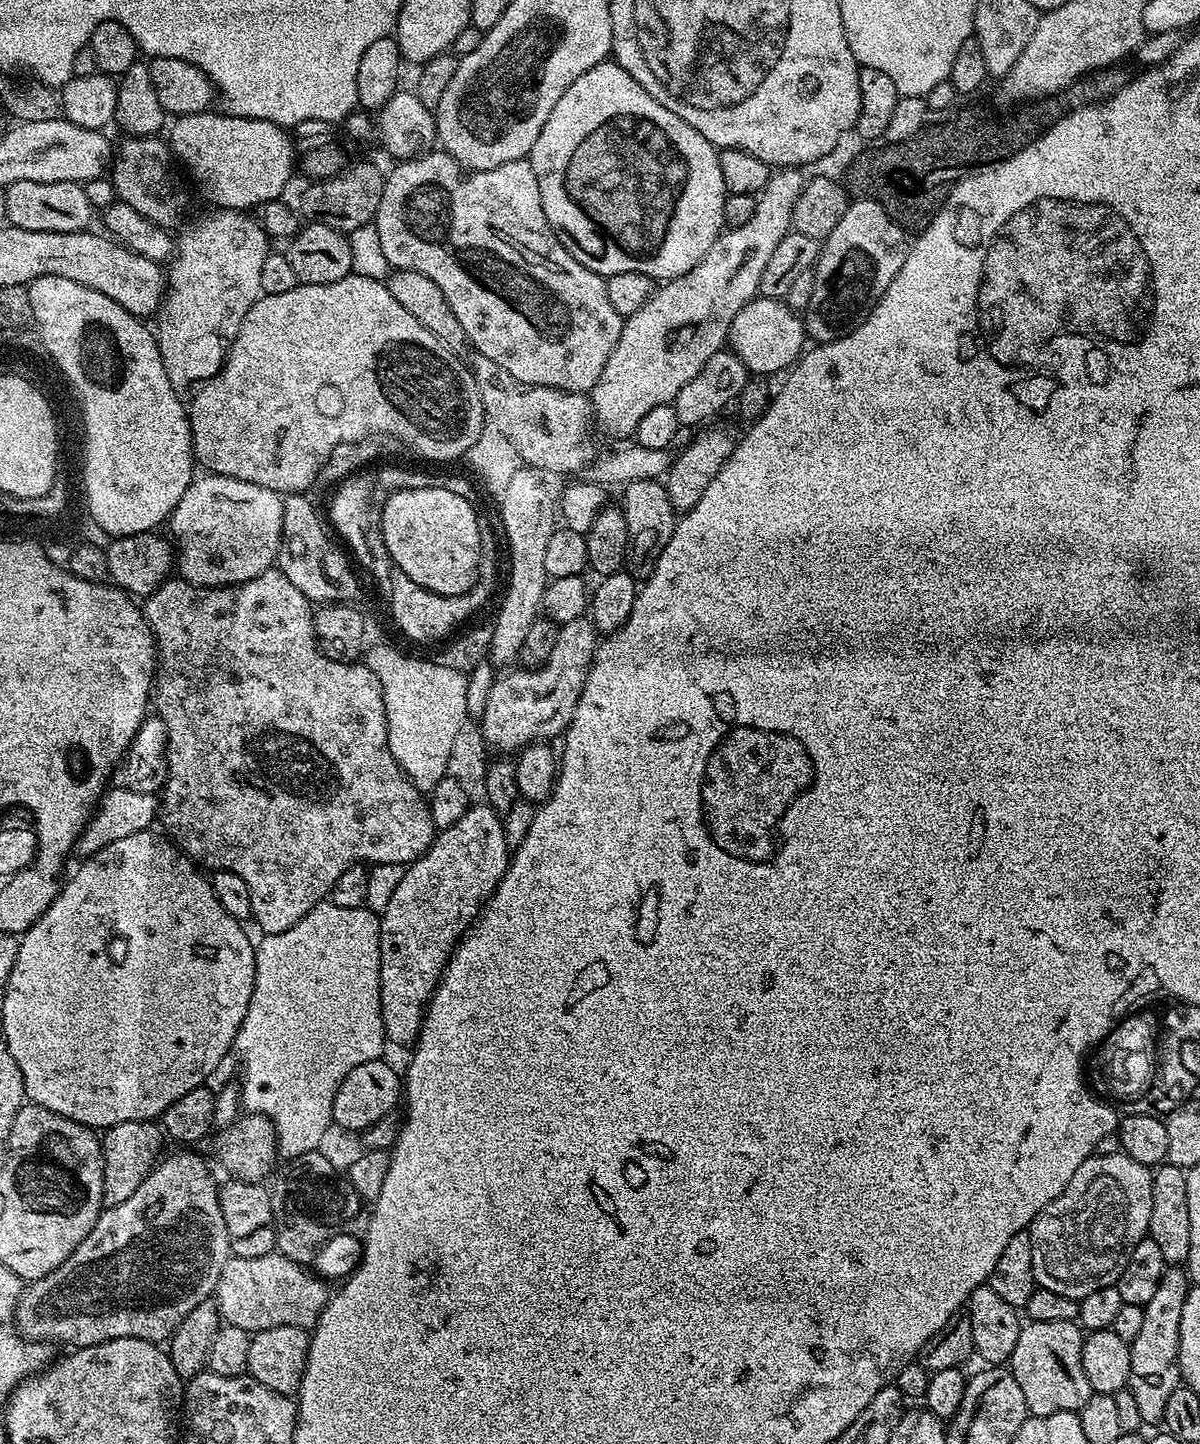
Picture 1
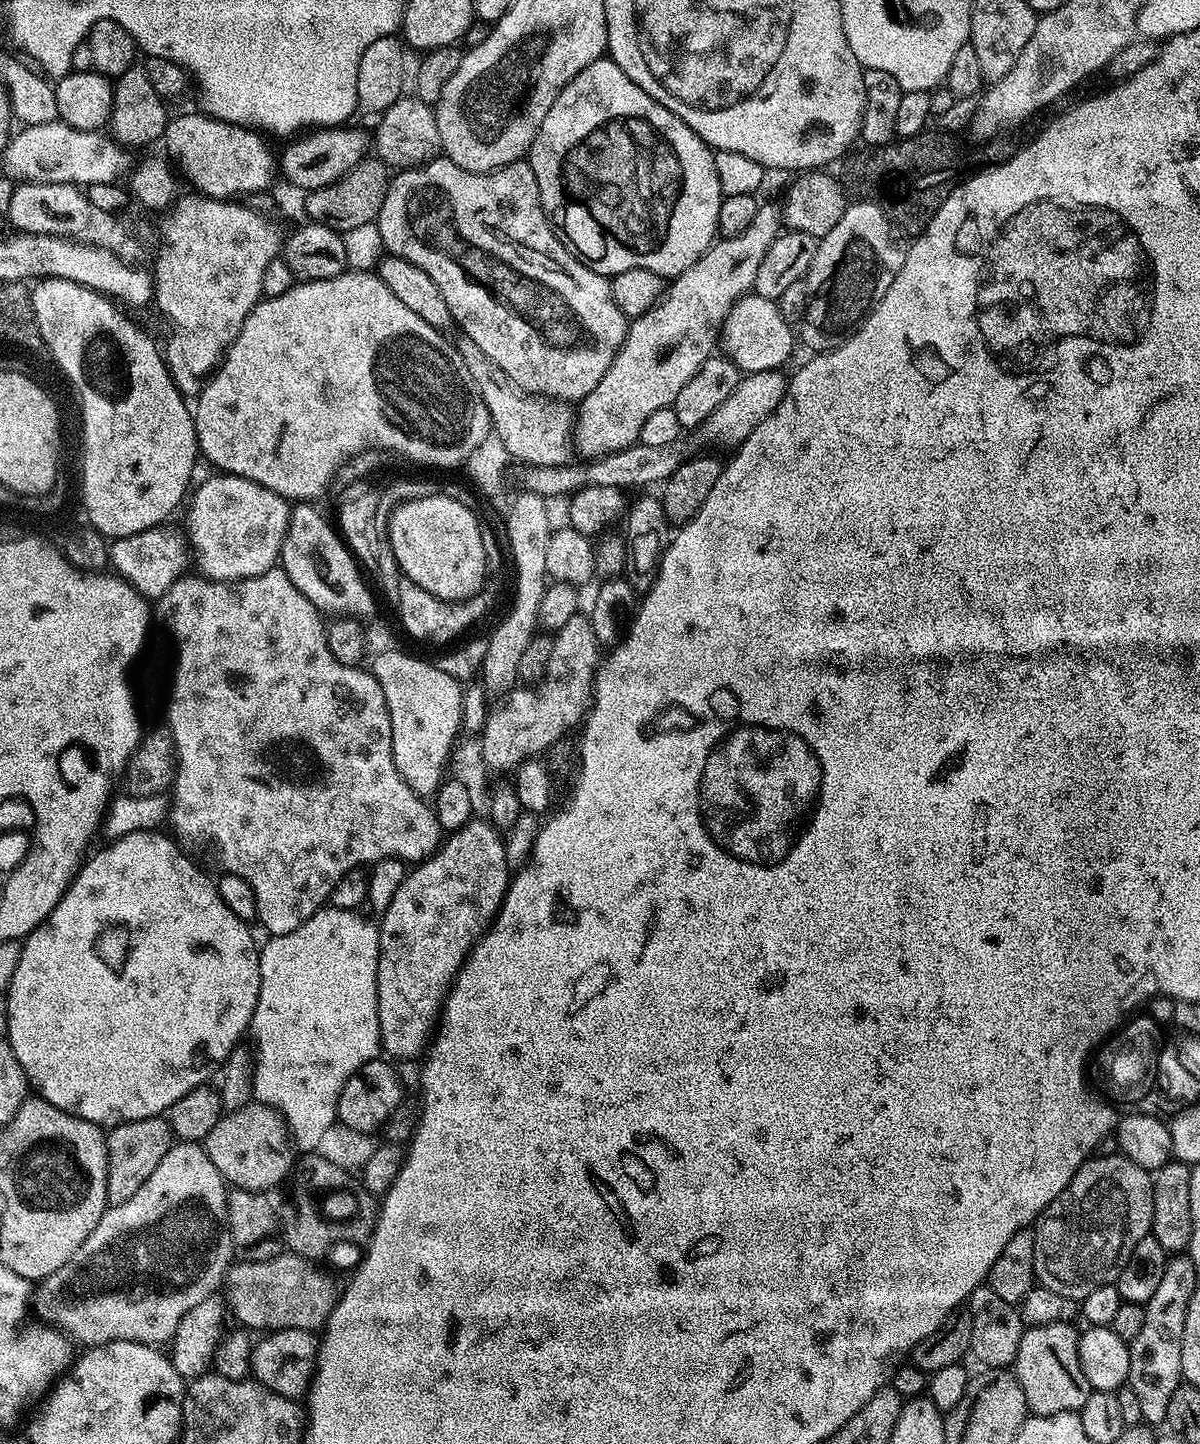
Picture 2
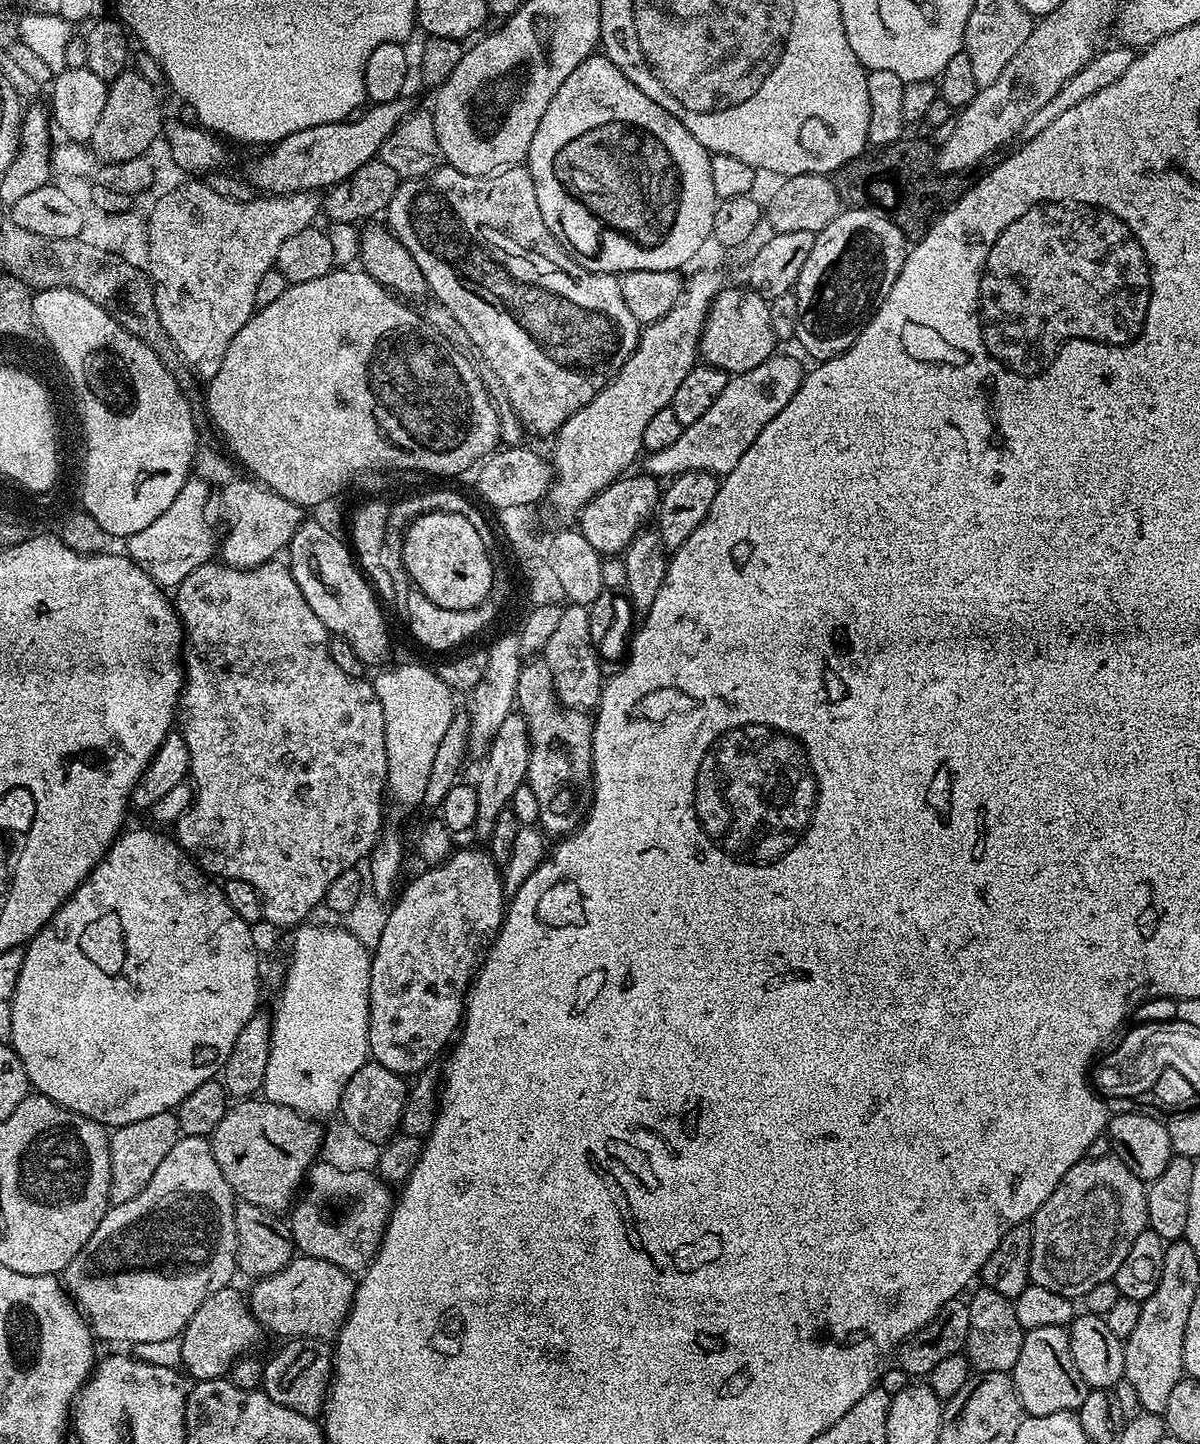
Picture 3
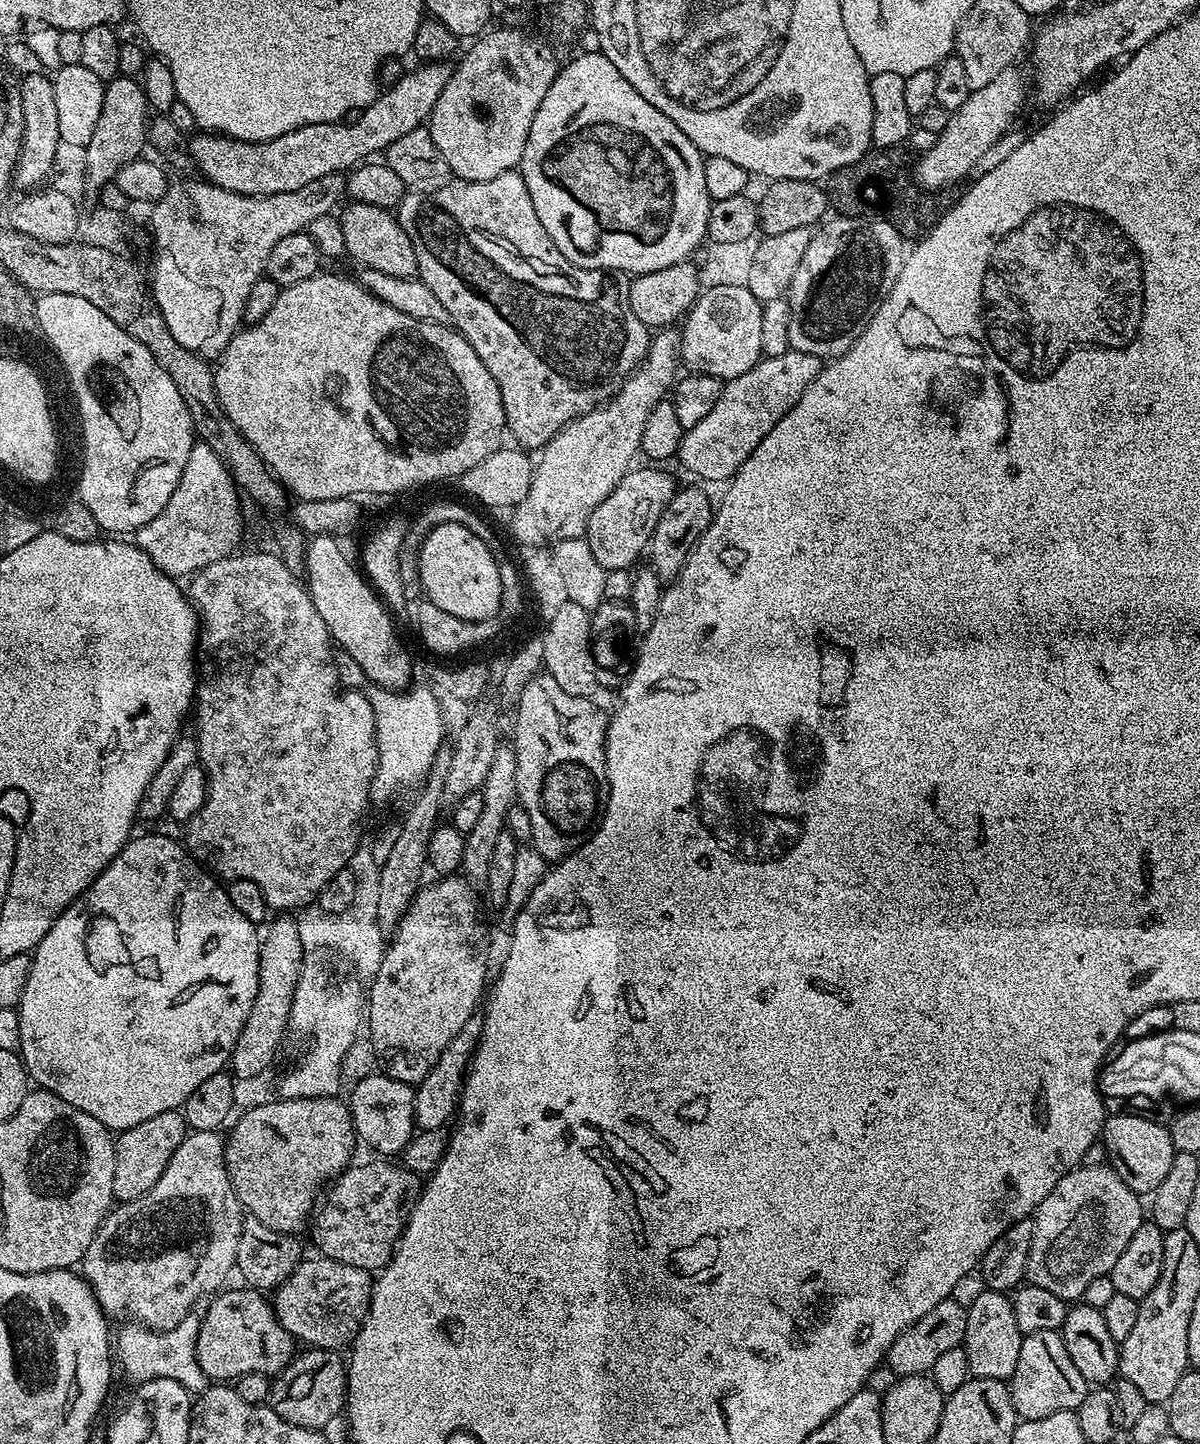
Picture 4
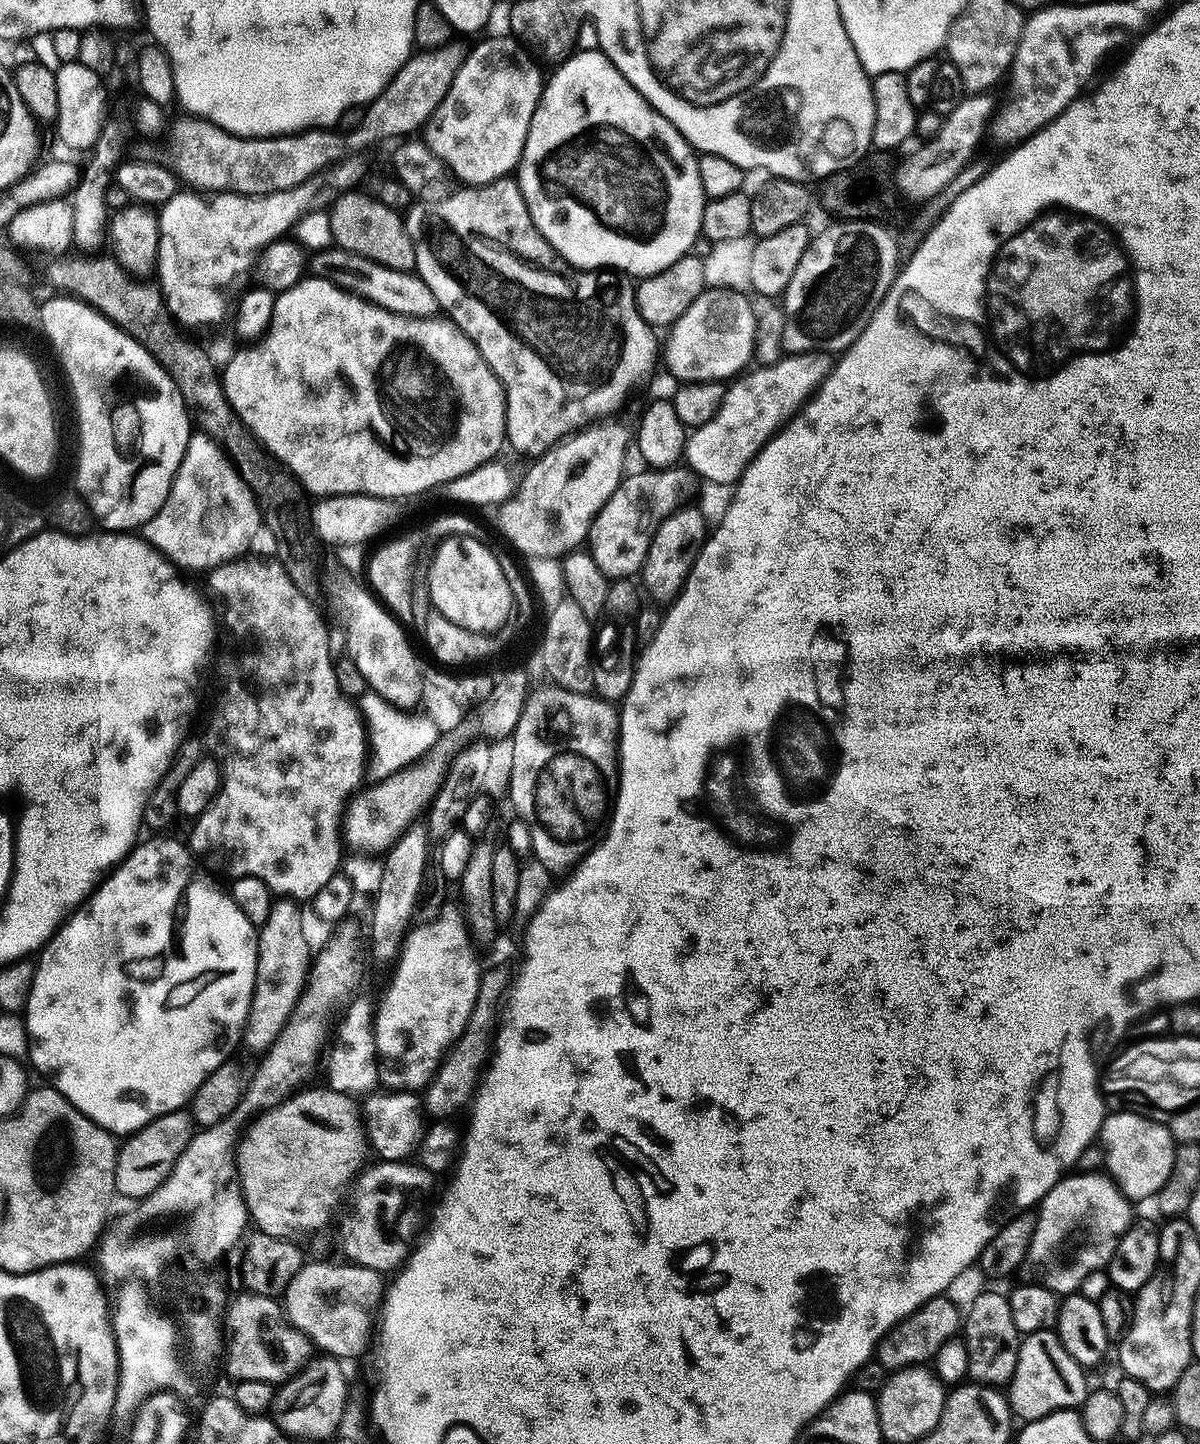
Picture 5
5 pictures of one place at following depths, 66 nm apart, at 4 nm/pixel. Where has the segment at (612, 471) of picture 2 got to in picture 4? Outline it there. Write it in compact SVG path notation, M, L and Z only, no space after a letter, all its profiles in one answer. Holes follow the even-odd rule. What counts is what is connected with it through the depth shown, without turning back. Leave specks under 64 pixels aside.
M792 349L786 354L762 358L746 374L727 381L718 402L714 404L714 409L696 426L685 431L676 455L677 461L680 460L692 473L712 482L723 483L732 479L766 434L800 401L802 394L823 368L824 362L821 357Z

